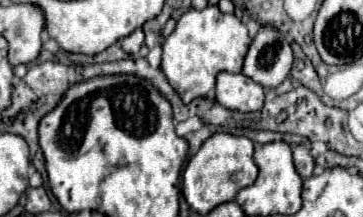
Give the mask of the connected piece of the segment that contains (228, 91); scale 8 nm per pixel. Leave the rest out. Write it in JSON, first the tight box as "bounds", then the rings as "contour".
{"bounds":[215,73,265,113],"contour":[[[219,73],[217,85],[215,85],[215,95],[217,101],[231,111],[239,113],[249,113],[249,111],[259,111],[265,101],[265,91],[259,83],[253,79],[241,75],[241,73]]]}

